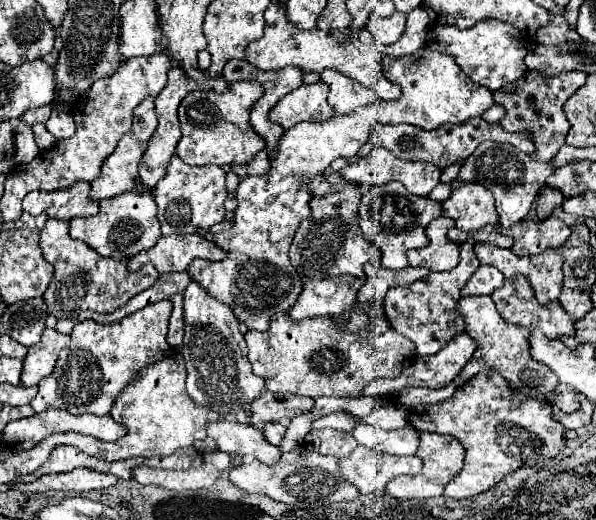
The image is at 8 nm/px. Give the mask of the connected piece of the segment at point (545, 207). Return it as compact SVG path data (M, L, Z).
M549 185L541 187L541 191L539 191L539 203L537 203L537 207L535 207L537 217L539 217L539 219L549 217L549 215L553 213L553 209L563 203L563 199L565 199L565 197L561 195L559 189L549 187Z

